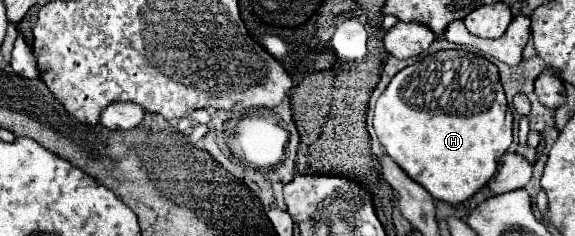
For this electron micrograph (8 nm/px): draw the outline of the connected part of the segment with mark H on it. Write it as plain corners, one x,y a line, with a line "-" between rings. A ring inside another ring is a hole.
438,51
422,57
410,67
414,73
408,75
408,67
402,69
376,101
374,131
392,161
434,199
450,205
464,203
490,181
500,157
512,143
512,111
506,103
498,69
482,55
470,51

